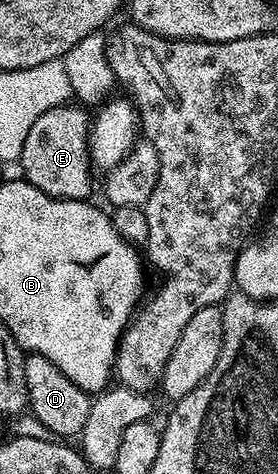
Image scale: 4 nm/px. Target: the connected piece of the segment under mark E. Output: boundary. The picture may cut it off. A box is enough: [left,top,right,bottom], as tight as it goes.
[18,103,93,201]

